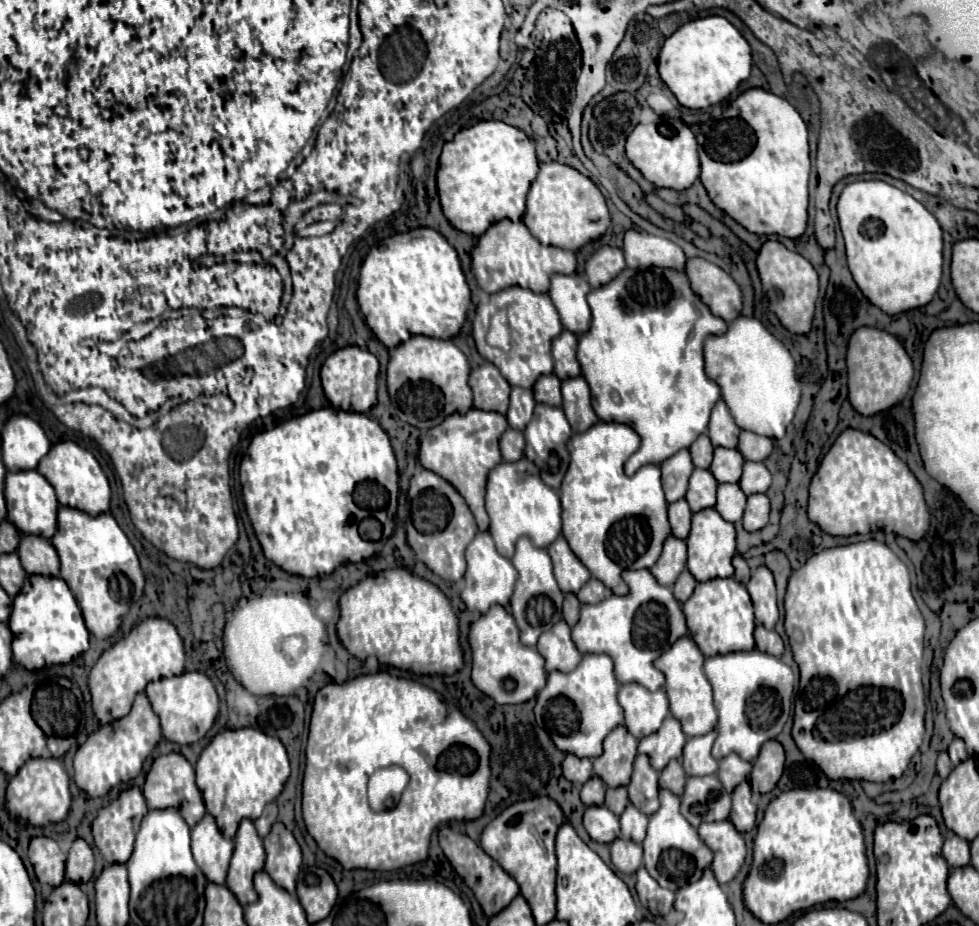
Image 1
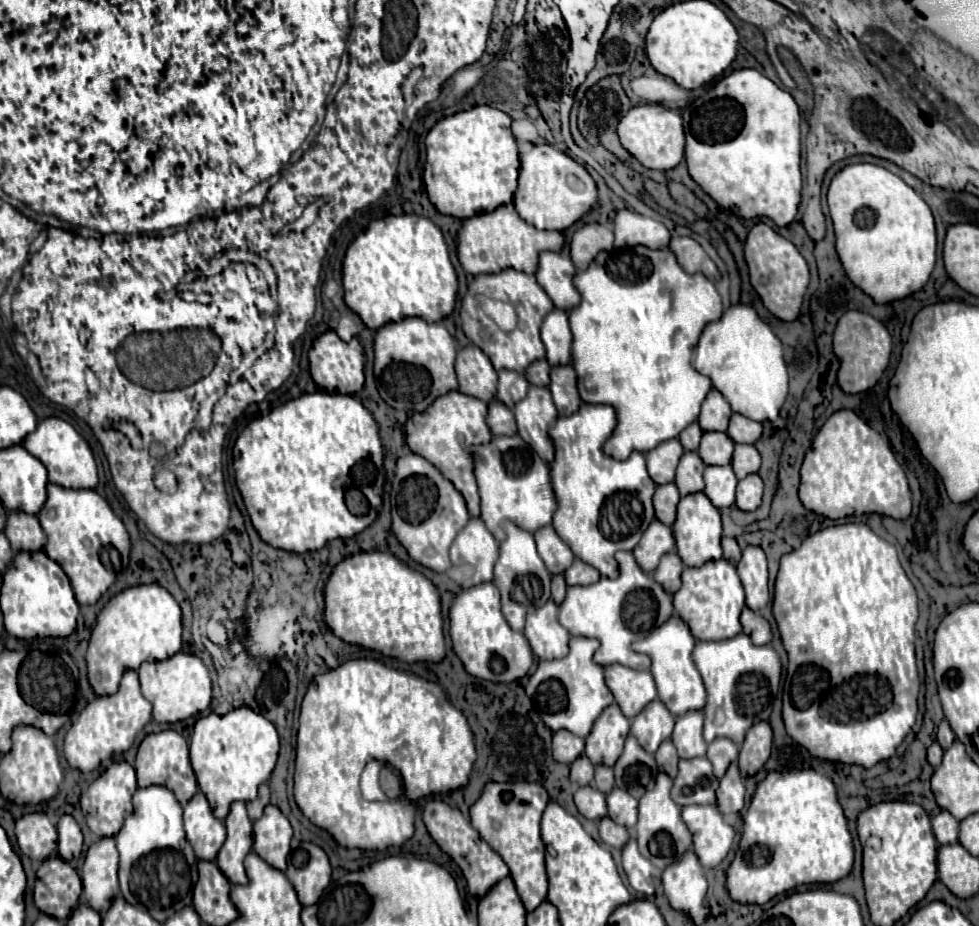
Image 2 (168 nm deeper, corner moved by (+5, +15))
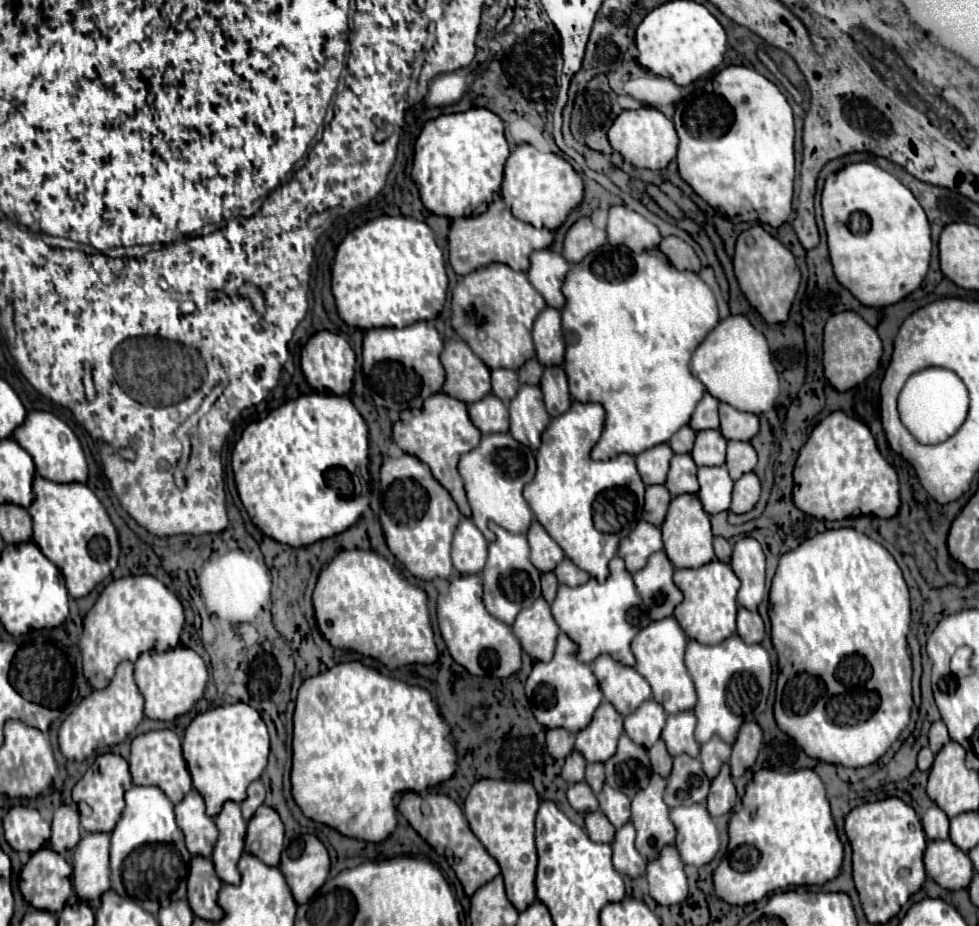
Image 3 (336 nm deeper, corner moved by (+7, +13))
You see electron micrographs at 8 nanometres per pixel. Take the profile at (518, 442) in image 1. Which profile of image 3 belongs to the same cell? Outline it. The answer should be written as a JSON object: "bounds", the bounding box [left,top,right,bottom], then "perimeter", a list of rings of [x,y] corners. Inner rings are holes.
{"bounds":[469,393,509,433],"perimeter":[[[489,393],[485,399],[477,403],[469,403],[469,417],[473,419],[475,427],[483,433],[507,433],[509,431],[509,411],[501,399]]]}

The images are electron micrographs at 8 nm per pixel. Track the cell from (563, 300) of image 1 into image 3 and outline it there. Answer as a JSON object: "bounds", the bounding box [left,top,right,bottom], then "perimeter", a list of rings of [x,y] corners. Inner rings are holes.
{"bounds":[527,249,569,309],"perimeter":[[[551,249],[533,251],[529,259],[531,259],[531,267],[527,271],[527,277],[531,285],[543,295],[549,307],[563,309],[565,297],[561,293],[561,285],[569,271],[569,263]]]}

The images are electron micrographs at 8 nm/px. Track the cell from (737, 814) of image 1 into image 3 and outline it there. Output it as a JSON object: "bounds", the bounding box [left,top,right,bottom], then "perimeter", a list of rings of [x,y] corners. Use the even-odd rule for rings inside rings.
{"bounds":[707,763,737,817],"perimeter":[[[725,763],[721,767],[721,773],[717,775],[717,779],[713,779],[713,783],[711,783],[711,791],[707,797],[707,811],[713,817],[725,815],[733,809],[735,801],[737,801],[737,791],[735,791],[735,785],[731,781],[729,765]]]}

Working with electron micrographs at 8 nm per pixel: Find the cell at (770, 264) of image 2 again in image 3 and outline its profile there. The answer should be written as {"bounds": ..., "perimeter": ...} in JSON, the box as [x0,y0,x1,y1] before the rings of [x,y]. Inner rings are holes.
{"bounds":[733,225,801,323],"perimeter":[[[755,225],[739,235],[733,265],[743,295],[761,313],[761,317],[767,323],[785,323],[801,281],[793,253],[781,241],[771,237],[761,225]]]}

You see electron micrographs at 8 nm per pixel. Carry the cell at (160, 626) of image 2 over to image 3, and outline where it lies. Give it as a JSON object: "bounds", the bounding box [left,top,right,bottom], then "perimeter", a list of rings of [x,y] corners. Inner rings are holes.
{"bounds":[79,575,183,689],"perimeter":[[[151,575],[123,577],[105,587],[83,621],[79,649],[83,655],[83,675],[93,689],[105,689],[121,661],[135,663],[145,651],[157,647],[159,653],[175,649],[183,629],[183,605],[173,591]]]}

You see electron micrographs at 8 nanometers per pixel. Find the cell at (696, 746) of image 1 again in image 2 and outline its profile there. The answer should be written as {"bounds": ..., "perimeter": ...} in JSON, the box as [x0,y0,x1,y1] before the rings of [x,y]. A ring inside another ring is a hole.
{"bounds":[671,711,707,759],"perimeter":[[[687,711],[685,715],[675,719],[675,729],[671,735],[673,745],[681,759],[703,757],[707,751],[707,743],[701,735],[703,729],[703,713],[701,711]]]}

